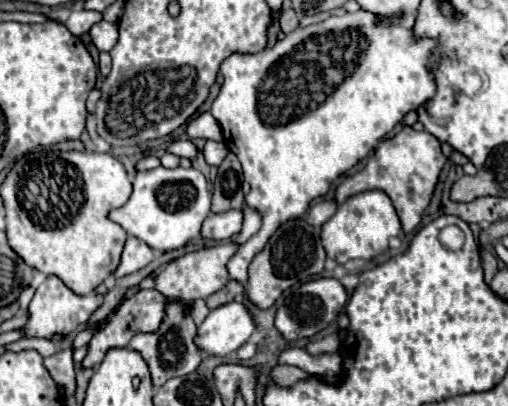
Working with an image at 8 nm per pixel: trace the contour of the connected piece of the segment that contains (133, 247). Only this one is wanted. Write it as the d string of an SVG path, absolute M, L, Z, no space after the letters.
M128 236L124 250L122 250L120 264L114 270L114 276L116 278L128 276L128 274L144 268L150 262L152 262L152 248L148 244L144 244L142 240L134 240L134 236Z

